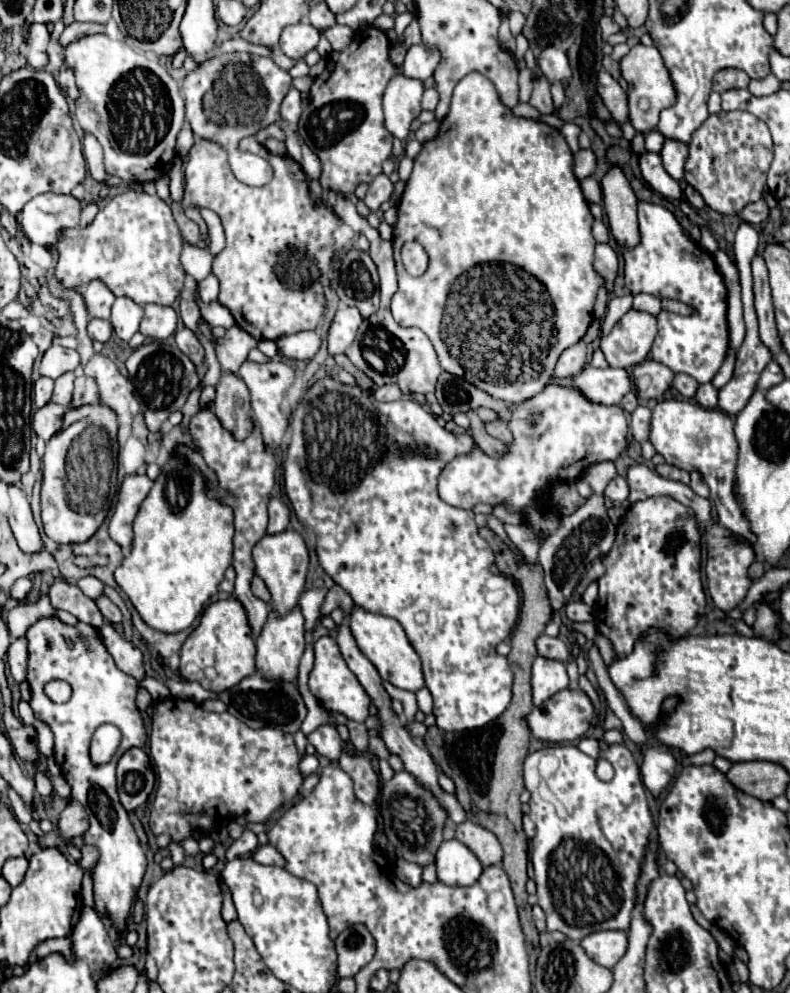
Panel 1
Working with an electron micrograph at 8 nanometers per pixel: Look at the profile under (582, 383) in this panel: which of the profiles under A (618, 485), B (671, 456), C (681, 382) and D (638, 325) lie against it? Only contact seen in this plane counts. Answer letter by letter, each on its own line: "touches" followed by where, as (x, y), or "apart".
A: apart
B: apart
C: apart
D: touches (618, 367)

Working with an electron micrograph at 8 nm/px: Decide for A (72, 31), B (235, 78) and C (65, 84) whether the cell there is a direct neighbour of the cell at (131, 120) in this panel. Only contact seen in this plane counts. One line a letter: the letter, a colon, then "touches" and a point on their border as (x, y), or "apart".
A: touches (89, 34)
B: touches (183, 97)
C: touches (74, 81)

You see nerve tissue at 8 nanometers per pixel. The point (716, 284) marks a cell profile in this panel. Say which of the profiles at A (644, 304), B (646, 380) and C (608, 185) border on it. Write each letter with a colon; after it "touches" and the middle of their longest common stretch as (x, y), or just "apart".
A: touches (648, 293)
B: touches (662, 363)
C: touches (638, 229)

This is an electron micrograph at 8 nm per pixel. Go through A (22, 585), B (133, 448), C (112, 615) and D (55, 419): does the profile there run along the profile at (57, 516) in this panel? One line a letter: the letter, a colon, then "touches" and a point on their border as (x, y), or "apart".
A: apart
B: touches (118, 465)
C: apart
D: touches (60, 428)

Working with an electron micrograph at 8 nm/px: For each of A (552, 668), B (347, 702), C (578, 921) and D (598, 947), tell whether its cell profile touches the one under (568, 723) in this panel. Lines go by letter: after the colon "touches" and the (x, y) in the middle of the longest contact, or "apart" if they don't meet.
A: touches (551, 696)
B: apart
C: touches (563, 742)
D: apart

